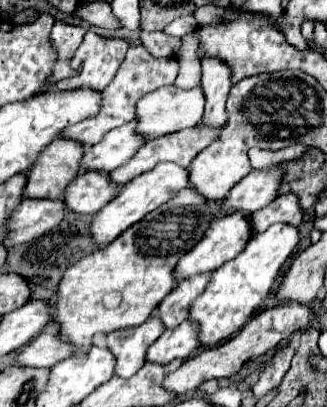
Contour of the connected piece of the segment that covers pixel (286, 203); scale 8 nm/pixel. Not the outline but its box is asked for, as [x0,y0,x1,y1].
[251,193,303,233]

